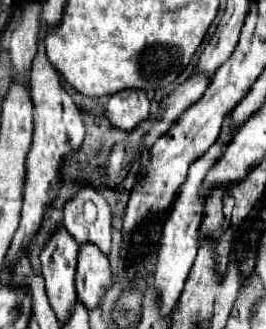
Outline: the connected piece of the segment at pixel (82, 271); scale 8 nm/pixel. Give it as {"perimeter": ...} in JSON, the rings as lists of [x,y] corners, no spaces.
{"perimeter":[[[82,243],[78,251],[78,267],[76,267],[76,291],[78,299],[94,309],[100,305],[100,297],[104,287],[110,283],[110,263],[108,257],[94,245]]]}

